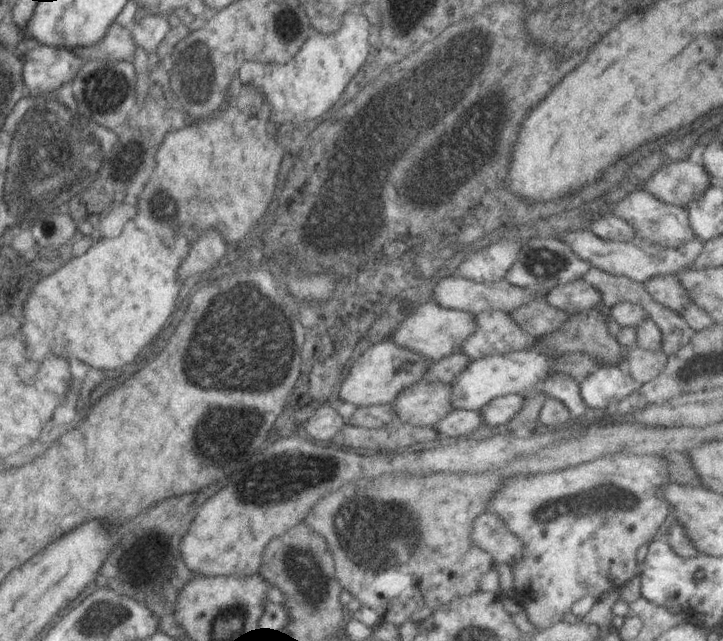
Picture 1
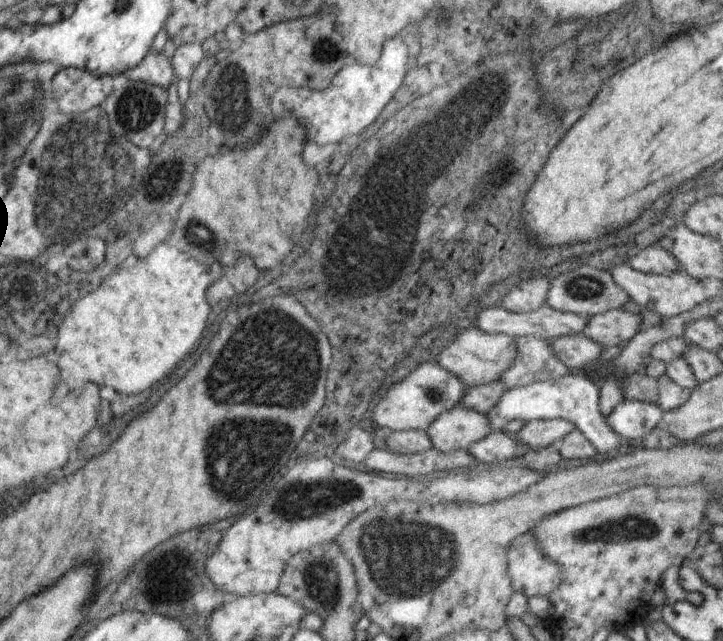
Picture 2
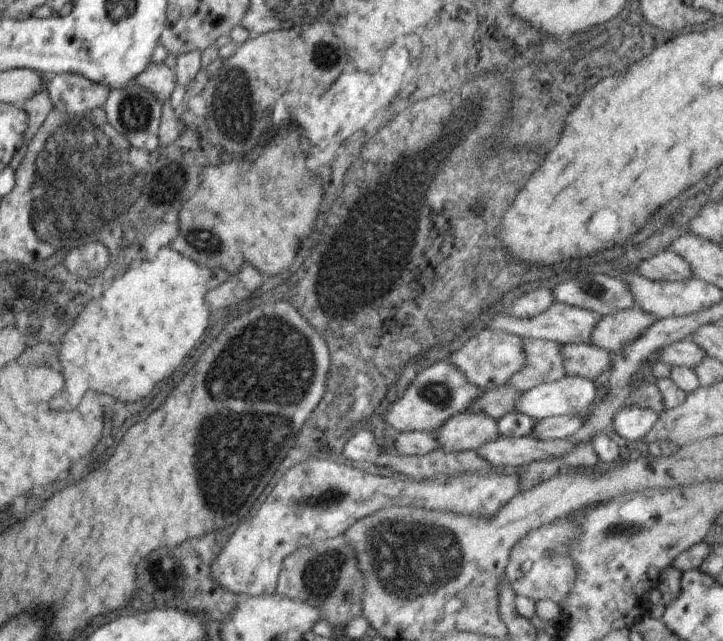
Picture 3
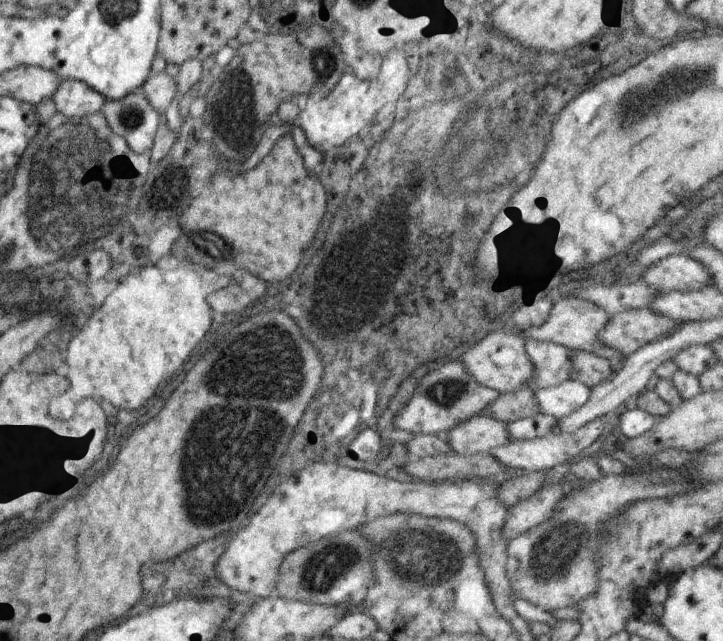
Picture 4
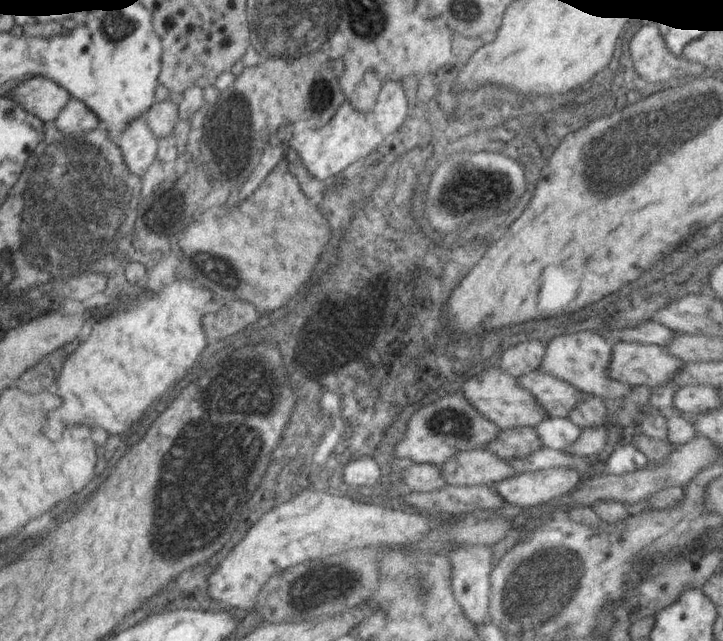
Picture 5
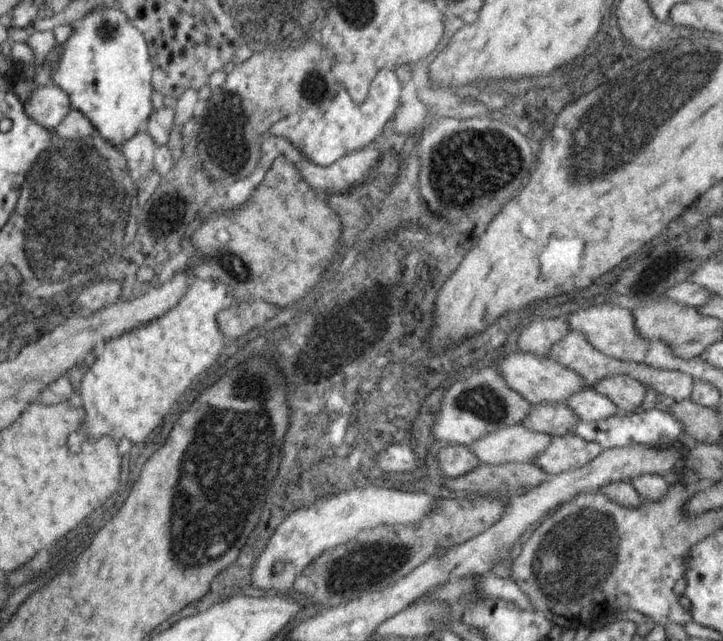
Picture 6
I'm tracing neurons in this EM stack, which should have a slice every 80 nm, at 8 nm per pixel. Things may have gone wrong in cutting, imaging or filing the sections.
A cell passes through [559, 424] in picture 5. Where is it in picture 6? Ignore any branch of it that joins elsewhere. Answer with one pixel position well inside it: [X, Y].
[590, 405]

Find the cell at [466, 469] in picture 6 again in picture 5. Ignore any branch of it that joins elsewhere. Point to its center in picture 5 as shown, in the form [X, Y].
[421, 478]

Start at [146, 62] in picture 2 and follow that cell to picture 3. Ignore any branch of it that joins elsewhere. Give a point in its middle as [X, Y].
[159, 79]

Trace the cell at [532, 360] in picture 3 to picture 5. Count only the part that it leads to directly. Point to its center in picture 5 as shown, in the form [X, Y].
[558, 397]

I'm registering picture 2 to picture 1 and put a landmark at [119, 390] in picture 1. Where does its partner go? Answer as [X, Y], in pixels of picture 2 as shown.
[146, 407]

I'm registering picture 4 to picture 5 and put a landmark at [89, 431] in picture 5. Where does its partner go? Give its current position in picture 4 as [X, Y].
[100, 416]

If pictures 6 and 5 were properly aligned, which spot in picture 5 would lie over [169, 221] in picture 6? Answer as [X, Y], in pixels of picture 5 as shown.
[163, 224]

